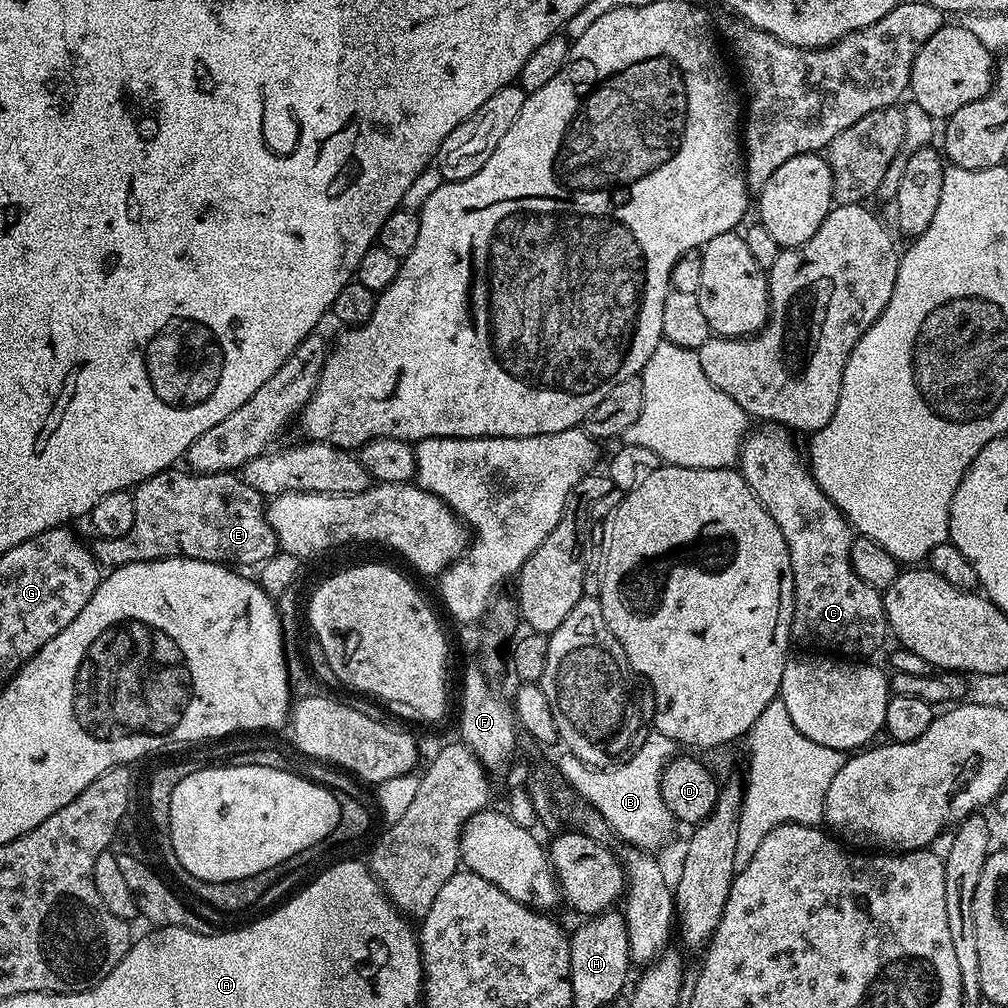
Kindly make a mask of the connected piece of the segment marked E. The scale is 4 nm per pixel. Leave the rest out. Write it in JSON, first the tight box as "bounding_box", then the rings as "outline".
{"bounding_box":[90,470,278,570],"outline":[[[169,470],[167,472],[159,472],[150,478],[146,478],[141,484],[136,485],[134,495],[134,526],[130,526],[127,534],[122,534],[122,538],[96,538],[91,541],[90,547],[92,555],[96,558],[96,563],[105,569],[111,570],[121,568],[127,564],[134,562],[146,562],[147,560],[169,560],[171,556],[179,556],[185,560],[201,560],[202,562],[214,562],[215,564],[223,564],[225,566],[244,566],[240,564],[253,564],[259,566],[267,562],[270,558],[274,558],[278,551],[276,535],[268,521],[266,511],[266,497],[258,490],[254,490],[254,486],[250,486],[244,481],[243,475],[236,472],[193,472],[191,470],[183,470],[184,472],[176,472],[177,470]]]}

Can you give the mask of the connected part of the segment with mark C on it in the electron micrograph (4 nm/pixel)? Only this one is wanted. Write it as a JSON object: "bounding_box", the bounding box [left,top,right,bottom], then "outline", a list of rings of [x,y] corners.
{"bounding_box":[738,422,889,658],"outline":[[[764,422],[756,427],[749,431],[740,445],[738,471],[758,498],[758,502],[762,502],[770,518],[774,518],[778,530],[782,530],[782,538],[786,538],[796,595],[796,605],[792,611],[792,640],[805,644],[805,649],[835,654],[840,658],[868,658],[883,642],[884,636],[889,635],[888,619],[884,613],[881,589],[862,582],[862,578],[852,572],[850,548],[854,529],[840,513],[838,506],[834,506],[834,502],[830,502],[830,498],[826,498],[826,494],[818,486],[801,445],[799,448],[792,441],[793,433],[783,424]]]}

